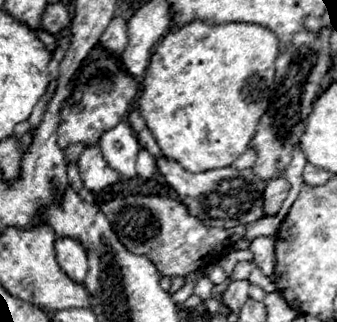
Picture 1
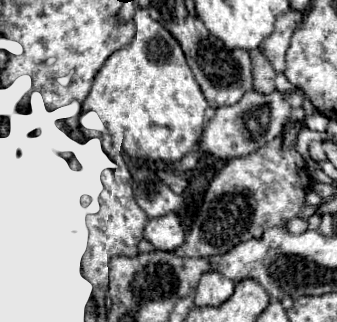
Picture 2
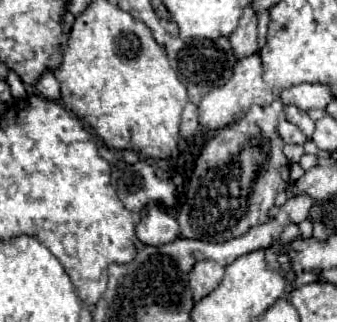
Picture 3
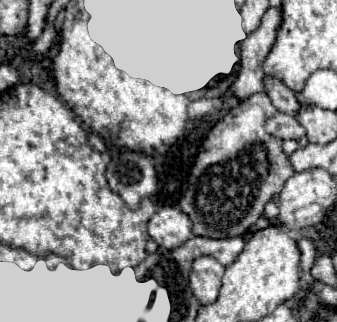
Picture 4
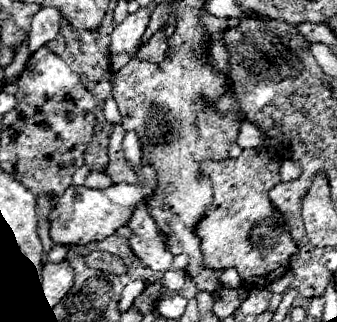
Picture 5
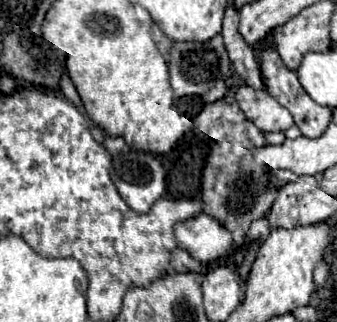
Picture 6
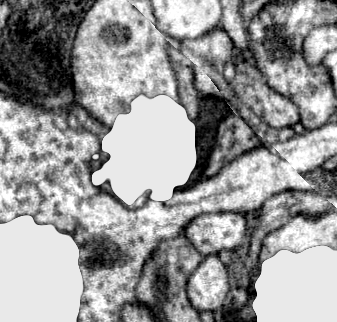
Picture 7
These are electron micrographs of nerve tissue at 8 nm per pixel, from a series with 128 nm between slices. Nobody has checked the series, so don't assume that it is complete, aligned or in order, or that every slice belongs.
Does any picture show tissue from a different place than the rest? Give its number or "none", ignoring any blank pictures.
5

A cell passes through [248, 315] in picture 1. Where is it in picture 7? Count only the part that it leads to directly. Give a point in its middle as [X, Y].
[277, 35]

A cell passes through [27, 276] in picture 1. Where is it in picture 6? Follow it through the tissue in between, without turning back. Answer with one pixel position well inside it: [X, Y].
[280, 280]

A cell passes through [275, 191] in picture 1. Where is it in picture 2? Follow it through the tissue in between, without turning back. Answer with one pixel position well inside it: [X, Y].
[264, 73]

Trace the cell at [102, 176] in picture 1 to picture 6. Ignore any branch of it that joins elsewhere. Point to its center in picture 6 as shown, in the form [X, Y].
[204, 240]

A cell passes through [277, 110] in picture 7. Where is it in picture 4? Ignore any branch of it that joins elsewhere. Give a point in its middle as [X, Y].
[285, 127]

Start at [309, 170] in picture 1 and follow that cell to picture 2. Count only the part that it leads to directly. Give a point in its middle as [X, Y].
[275, 48]

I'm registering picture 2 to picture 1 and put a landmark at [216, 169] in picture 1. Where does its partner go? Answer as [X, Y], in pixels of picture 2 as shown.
[206, 128]

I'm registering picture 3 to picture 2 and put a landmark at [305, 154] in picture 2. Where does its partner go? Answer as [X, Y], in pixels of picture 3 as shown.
[285, 141]

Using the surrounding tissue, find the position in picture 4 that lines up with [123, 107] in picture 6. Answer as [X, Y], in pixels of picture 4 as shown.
[112, 102]

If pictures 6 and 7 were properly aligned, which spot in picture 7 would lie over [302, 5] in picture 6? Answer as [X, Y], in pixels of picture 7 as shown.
[320, 6]

